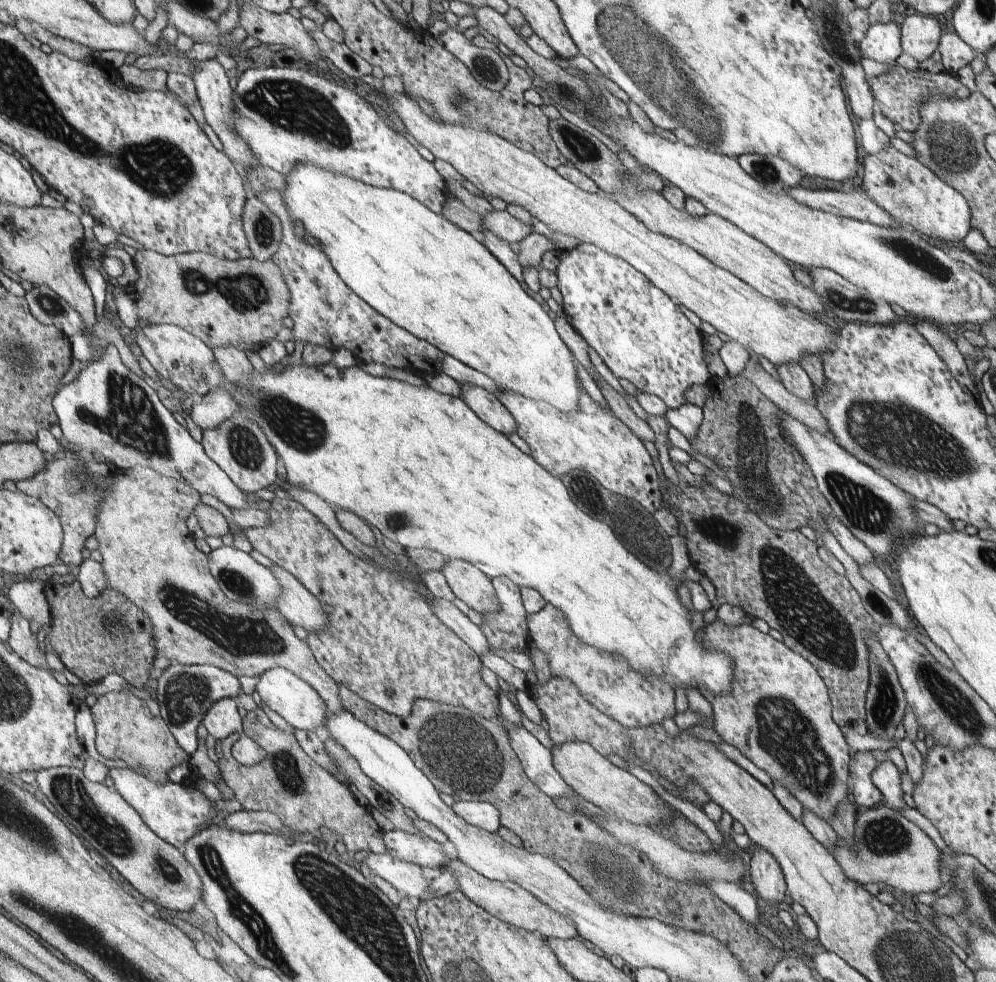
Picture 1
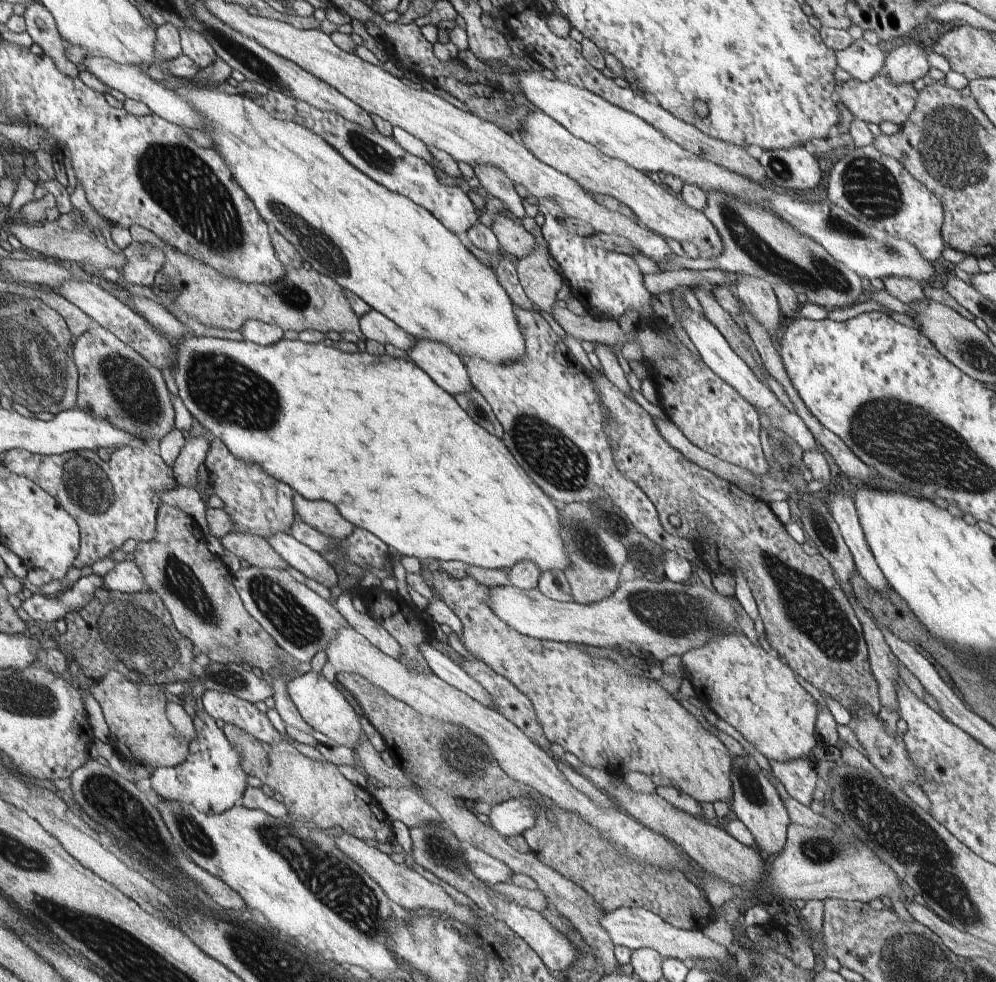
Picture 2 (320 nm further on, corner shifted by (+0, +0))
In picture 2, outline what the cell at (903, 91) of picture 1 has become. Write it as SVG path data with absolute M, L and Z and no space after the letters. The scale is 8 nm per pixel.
M880 73L869 82L851 79L846 83L838 83L838 98L855 118L862 118L865 122L876 125L882 122L894 122L896 126L901 127L910 117L918 92L913 84L892 84L888 74Z

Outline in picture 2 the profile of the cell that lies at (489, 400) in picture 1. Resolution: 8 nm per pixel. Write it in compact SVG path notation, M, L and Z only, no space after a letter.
M416 339L416 344L408 350L407 354L440 388L453 397L474 390L467 366L448 346L432 340Z

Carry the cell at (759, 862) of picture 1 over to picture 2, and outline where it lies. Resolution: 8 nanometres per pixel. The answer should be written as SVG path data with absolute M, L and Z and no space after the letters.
M732 755L732 785L734 796L732 796L732 809L747 828L758 852L771 860L779 855L787 842L787 829L791 824L788 812L782 802L782 796L778 793L774 784L764 776L762 768L750 755Z

